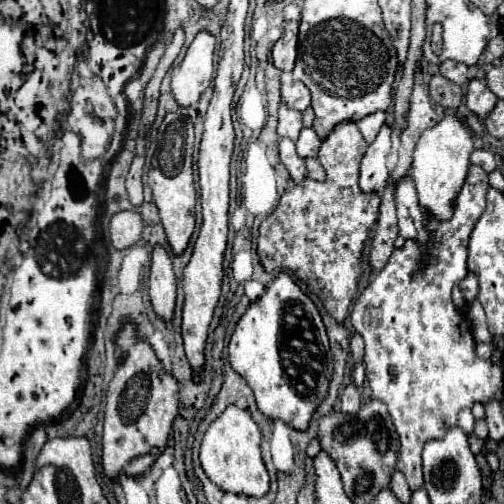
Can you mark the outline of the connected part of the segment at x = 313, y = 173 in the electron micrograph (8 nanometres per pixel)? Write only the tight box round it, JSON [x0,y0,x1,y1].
[305,157,325,181]

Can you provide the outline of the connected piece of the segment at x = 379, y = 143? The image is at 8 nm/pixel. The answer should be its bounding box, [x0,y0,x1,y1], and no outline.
[359,125,391,193]

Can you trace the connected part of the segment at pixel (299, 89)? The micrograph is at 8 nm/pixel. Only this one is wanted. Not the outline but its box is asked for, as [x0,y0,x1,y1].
[281,81,311,111]

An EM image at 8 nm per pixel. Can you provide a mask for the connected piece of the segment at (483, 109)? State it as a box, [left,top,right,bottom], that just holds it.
[465,77,497,119]

